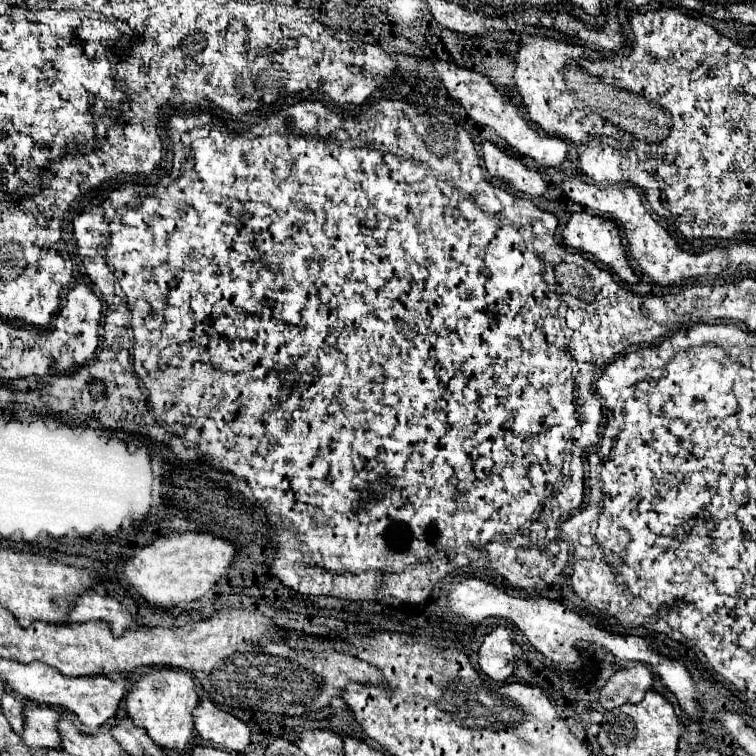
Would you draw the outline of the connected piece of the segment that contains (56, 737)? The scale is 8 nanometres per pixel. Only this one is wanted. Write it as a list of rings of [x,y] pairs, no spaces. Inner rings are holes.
[[[24,705],[22,711],[26,713],[26,733],[22,733],[20,737],[26,741],[26,745],[34,751],[60,749],[60,733],[56,731],[54,723],[60,713],[52,707],[36,705]]]

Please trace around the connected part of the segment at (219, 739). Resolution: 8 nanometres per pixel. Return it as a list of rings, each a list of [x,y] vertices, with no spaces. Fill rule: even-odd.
[[[200,699],[194,711],[194,729],[198,735],[226,751],[242,751],[250,743],[250,729],[244,721],[218,709],[210,699]]]

